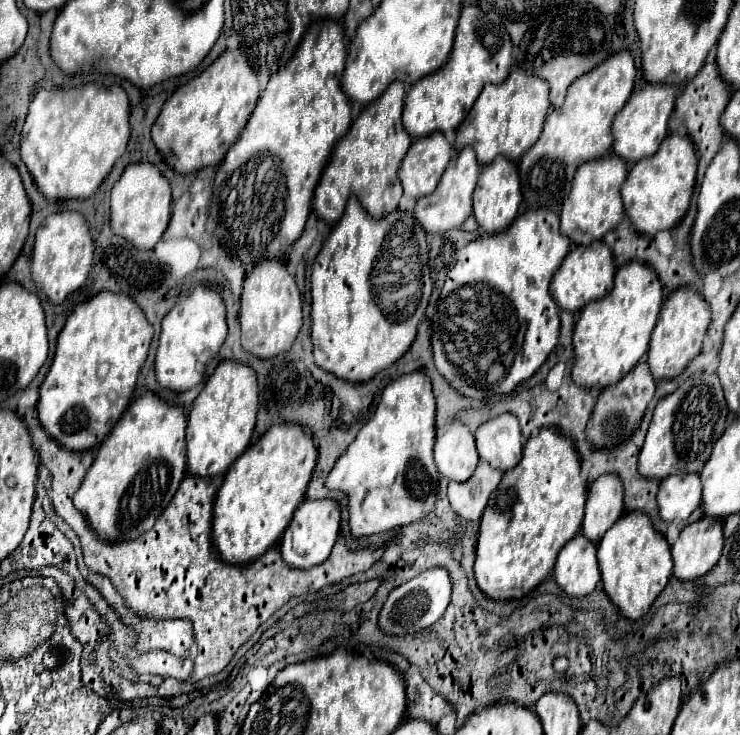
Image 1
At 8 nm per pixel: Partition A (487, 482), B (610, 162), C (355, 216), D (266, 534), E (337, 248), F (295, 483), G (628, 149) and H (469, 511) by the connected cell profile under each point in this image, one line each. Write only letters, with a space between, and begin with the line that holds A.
A H
B
C E
D F
G

